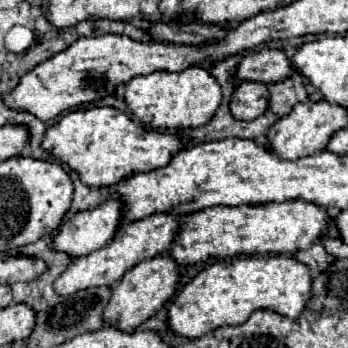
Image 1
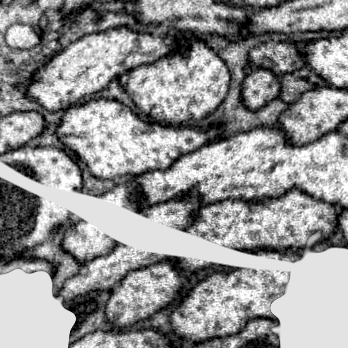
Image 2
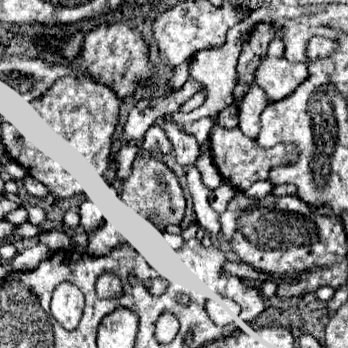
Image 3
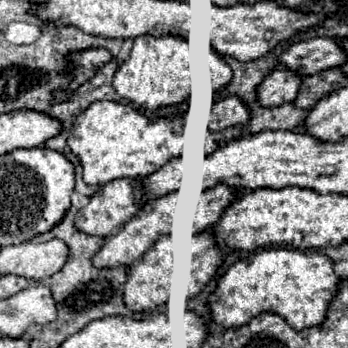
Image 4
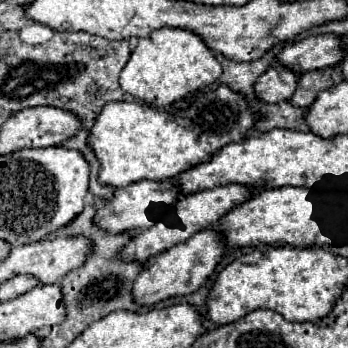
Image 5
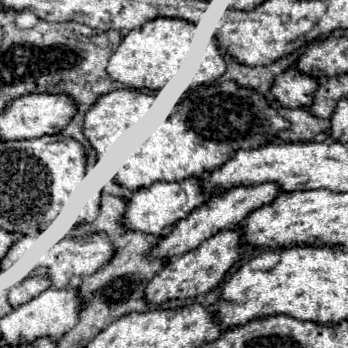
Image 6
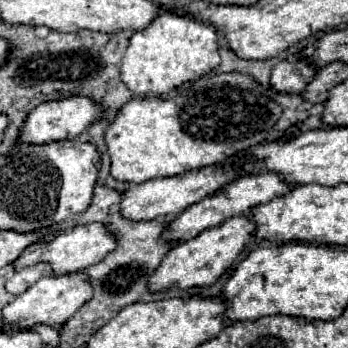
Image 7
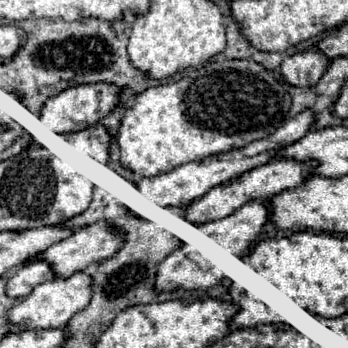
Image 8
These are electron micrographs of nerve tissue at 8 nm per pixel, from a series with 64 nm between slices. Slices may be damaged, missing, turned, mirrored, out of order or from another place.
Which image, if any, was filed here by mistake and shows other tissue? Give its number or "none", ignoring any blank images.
3

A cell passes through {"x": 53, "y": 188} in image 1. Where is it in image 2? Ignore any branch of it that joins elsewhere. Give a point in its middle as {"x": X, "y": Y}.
{"x": 11, "y": 206}

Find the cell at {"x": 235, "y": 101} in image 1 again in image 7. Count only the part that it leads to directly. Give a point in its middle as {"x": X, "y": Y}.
{"x": 292, "y": 77}

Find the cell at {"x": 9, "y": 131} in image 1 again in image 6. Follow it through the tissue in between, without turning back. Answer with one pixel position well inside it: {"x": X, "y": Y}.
{"x": 30, "y": 117}

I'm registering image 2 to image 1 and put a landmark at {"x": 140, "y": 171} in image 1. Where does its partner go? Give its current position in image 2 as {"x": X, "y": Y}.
{"x": 143, "y": 166}

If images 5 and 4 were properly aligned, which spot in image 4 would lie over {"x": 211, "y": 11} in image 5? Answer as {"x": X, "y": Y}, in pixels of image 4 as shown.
{"x": 223, "y": 11}

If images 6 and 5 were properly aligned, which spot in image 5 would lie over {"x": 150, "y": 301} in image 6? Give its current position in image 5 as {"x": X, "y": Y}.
{"x": 146, "y": 296}

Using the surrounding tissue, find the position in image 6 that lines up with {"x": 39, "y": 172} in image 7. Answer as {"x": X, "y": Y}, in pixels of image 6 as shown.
{"x": 28, "y": 164}

